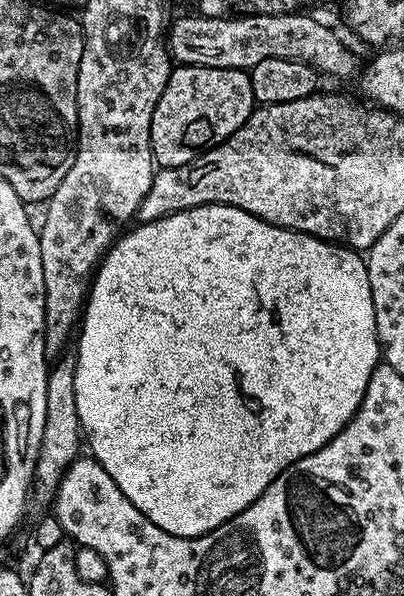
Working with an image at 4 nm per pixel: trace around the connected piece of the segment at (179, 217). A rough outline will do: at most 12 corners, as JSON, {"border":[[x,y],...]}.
{"border":[[211,203],[104,253],[74,389],[158,529],[354,417],[365,256]]}

